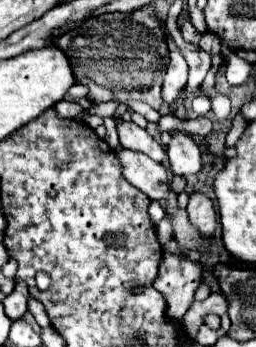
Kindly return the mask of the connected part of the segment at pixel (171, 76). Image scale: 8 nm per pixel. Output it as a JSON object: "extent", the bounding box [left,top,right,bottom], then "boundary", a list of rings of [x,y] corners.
{"extent":[162,35,188,105],"boundary":[[[170,35],[166,37],[166,43],[168,43],[168,53],[170,53],[170,63],[168,63],[168,71],[166,71],[164,85],[162,85],[162,97],[168,105],[172,105],[180,97],[182,87],[186,85],[188,63]]]}

